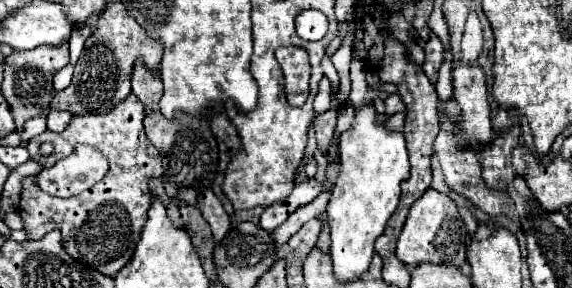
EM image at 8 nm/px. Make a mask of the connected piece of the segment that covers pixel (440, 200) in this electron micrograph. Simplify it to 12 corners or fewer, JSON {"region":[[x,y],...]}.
{"region":[[427,189],[409,209],[397,257],[467,261],[457,205]]}

